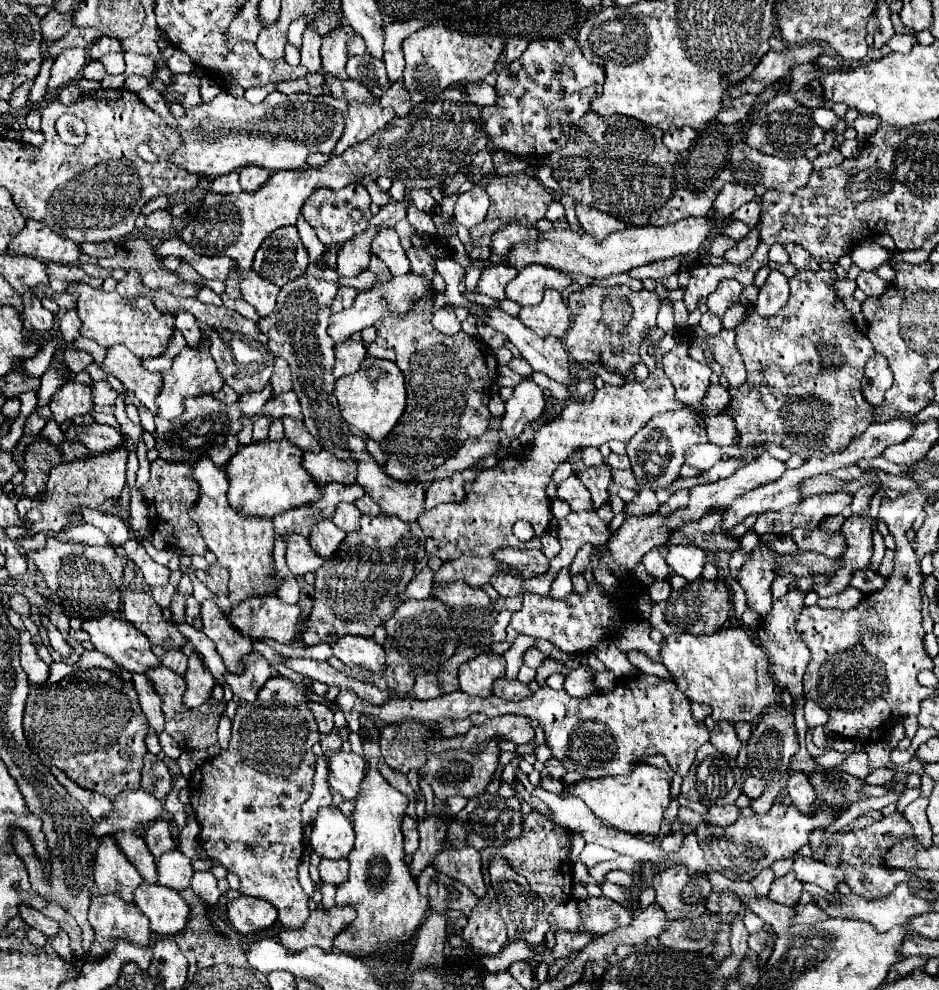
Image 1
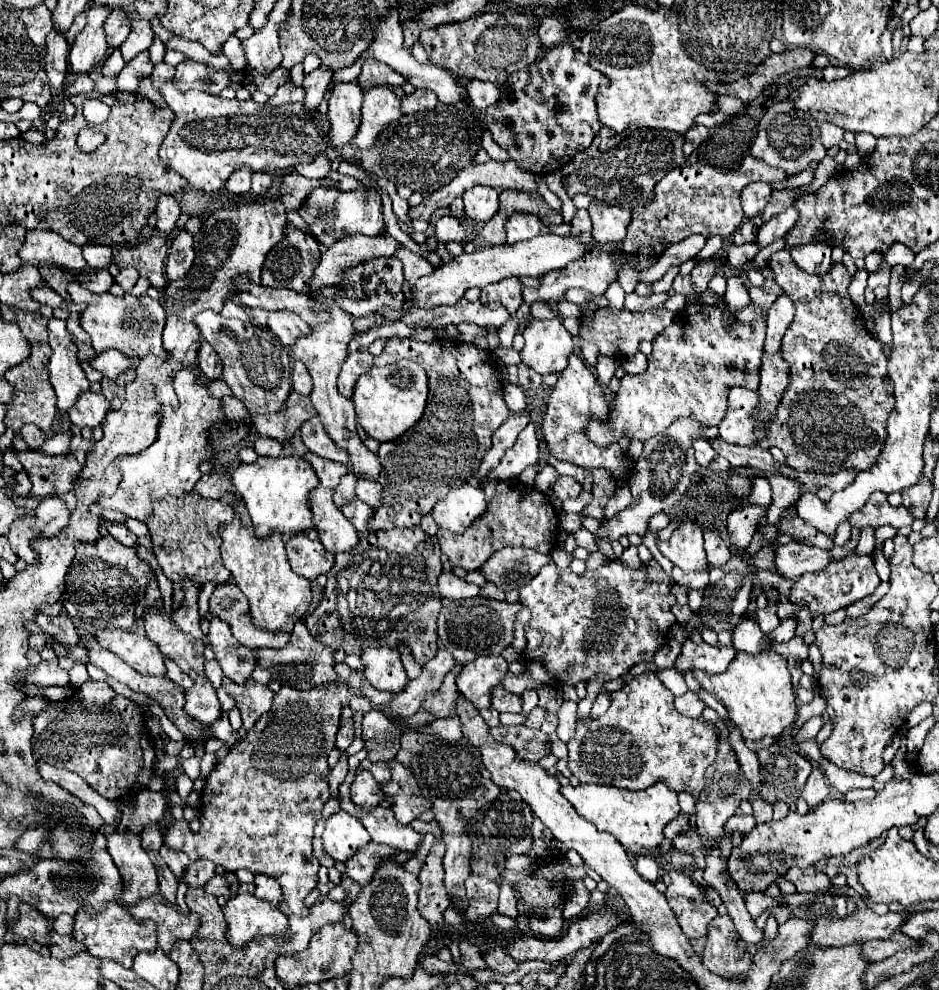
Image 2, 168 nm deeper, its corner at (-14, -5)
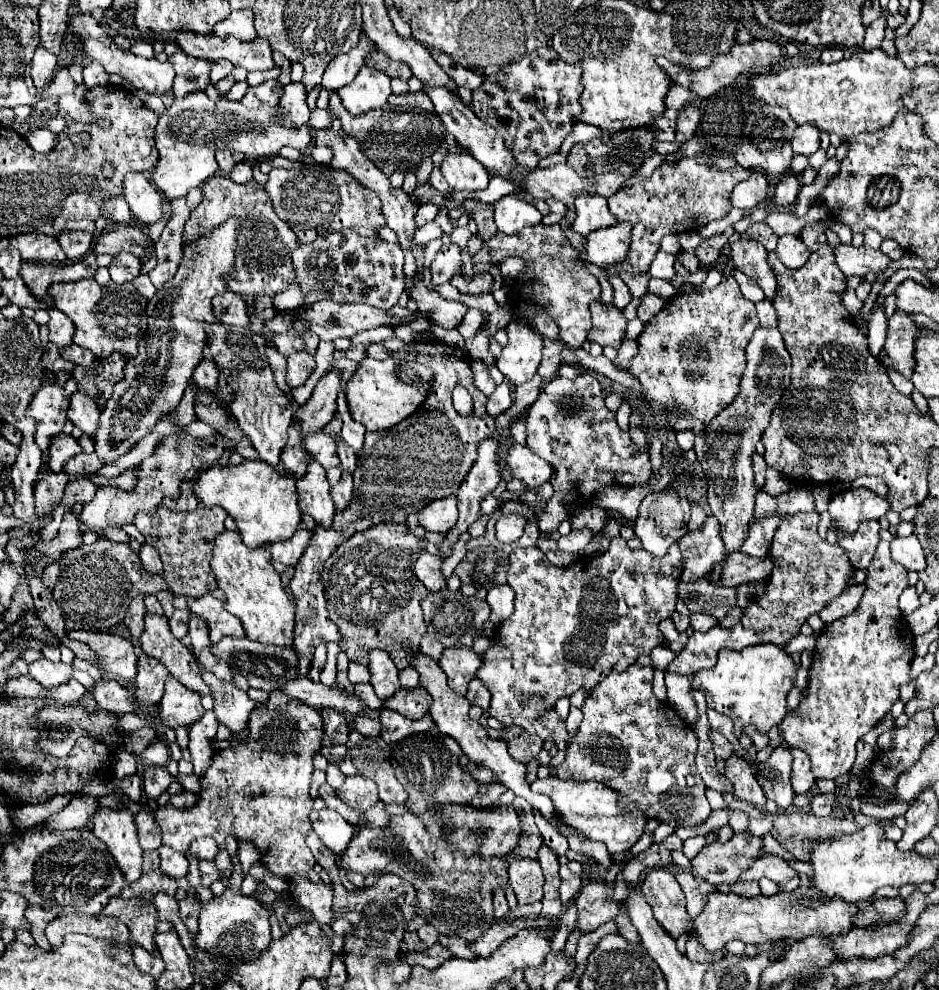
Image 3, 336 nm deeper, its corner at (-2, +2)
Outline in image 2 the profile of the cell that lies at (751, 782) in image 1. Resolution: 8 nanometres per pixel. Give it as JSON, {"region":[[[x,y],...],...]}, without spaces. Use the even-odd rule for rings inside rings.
{"region":[[[756,797],[752,801],[752,807],[754,807],[754,817],[756,817],[756,823],[766,823],[772,819],[772,805],[762,799],[762,797]]]}

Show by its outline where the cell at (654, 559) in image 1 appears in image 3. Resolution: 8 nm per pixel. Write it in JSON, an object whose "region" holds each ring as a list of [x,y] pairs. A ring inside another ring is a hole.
{"region":[[[708,516],[698,530],[692,530],[678,540],[678,546],[684,554],[684,582],[696,582],[704,578],[718,562],[724,560],[726,554],[718,532],[720,524],[714,516]]]}

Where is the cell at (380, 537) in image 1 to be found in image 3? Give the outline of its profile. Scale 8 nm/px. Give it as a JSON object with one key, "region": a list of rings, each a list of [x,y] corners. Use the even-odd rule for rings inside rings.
{"region":[[[382,522],[364,532],[356,532],[324,564],[324,592],[328,598],[328,612],[332,622],[336,622],[336,626],[344,634],[344,642],[340,642],[340,648],[350,662],[368,664],[368,650],[380,648],[390,654],[400,670],[408,666],[408,652],[404,652],[402,642],[408,640],[412,642],[412,646],[418,648],[422,634],[426,634],[420,602],[428,596],[428,590],[416,578],[416,574],[412,574],[412,562],[416,562],[416,554],[420,554],[420,550],[424,548],[426,540],[418,540],[414,534],[410,534],[406,524]]]}

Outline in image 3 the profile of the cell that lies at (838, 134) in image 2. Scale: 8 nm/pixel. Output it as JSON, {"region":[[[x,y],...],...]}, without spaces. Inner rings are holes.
{"region":[[[802,124],[792,134],[792,150],[794,154],[812,156],[820,148],[820,130],[812,124]]]}

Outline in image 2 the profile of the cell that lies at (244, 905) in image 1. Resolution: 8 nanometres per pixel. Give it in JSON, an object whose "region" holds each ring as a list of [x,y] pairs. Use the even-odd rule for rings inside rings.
{"region":[[[236,895],[224,905],[228,937],[232,945],[244,947],[258,935],[280,935],[288,929],[288,919],[278,907],[254,895]]]}

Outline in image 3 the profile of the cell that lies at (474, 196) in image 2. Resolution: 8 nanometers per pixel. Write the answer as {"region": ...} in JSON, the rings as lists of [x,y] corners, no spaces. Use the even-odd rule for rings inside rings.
{"region":[[[468,150],[448,154],[442,160],[440,170],[454,190],[482,190],[490,180],[490,172],[480,166],[480,162],[476,162],[476,158],[468,154]]]}

